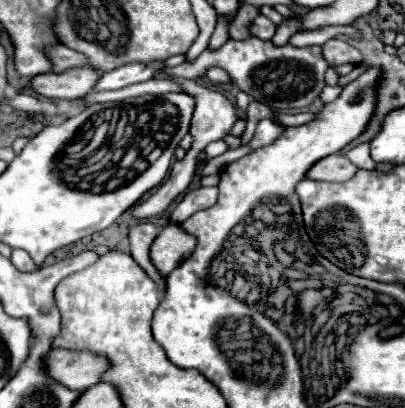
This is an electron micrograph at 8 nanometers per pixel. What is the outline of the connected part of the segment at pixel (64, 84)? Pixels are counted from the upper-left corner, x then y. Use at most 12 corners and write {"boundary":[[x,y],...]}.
{"boundary":[[92,67],[36,75],[32,91],[82,99],[100,79]]}

